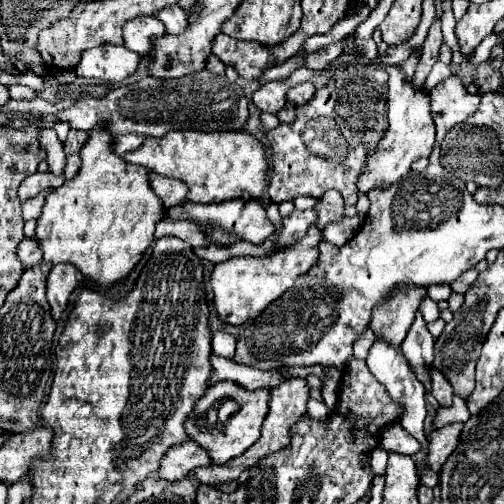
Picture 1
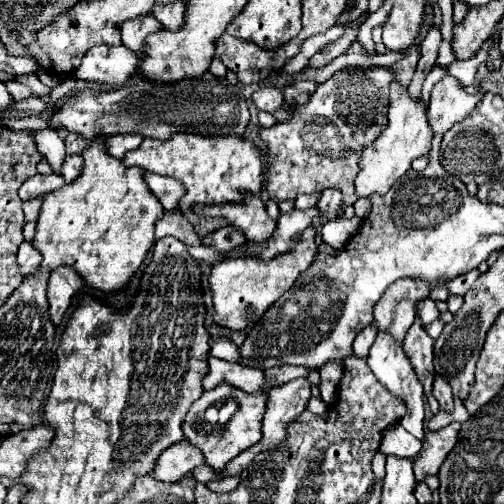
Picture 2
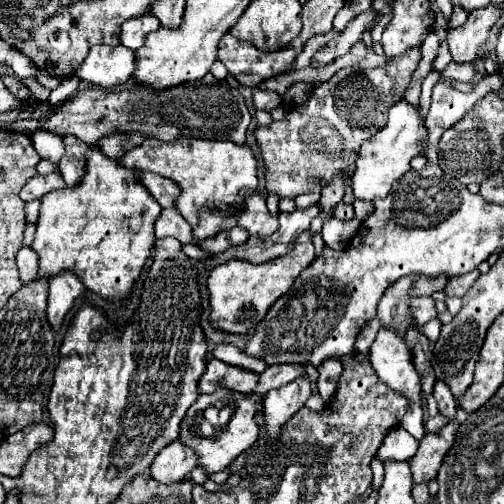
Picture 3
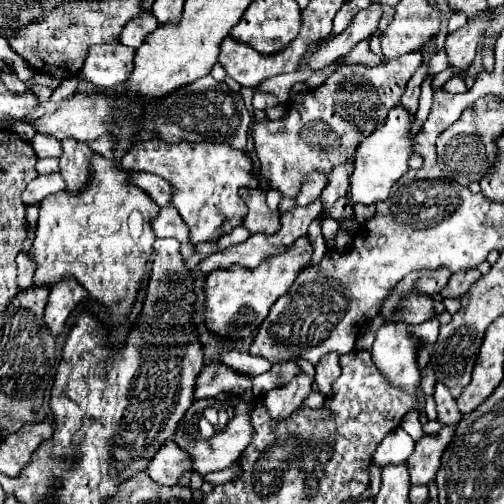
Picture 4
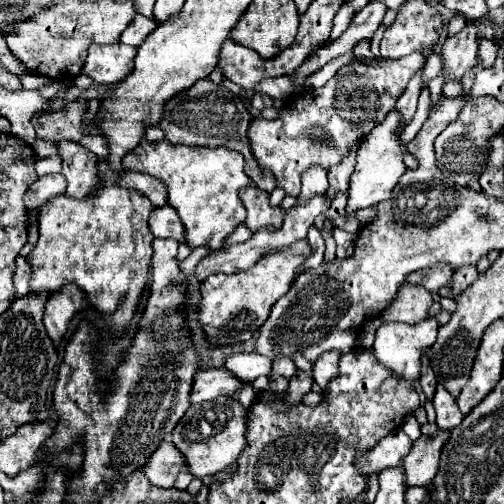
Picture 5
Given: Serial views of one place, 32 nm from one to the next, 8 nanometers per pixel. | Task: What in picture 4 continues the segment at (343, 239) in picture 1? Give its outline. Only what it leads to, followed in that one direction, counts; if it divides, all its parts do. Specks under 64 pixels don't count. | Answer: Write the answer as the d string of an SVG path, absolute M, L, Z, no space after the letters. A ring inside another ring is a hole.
M326 218L326 220L322 222L322 234L324 234L324 238L326 238L326 240L334 240L338 230L340 230L340 224L338 224L336 220Z

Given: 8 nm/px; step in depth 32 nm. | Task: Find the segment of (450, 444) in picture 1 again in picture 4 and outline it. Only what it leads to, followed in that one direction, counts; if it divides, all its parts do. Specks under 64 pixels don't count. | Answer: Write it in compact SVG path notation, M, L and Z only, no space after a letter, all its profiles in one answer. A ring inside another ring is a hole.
M440 428L440 432L432 436L422 436L414 452L404 462L410 474L410 484L430 484L440 468L440 458L448 442L452 440L454 428Z

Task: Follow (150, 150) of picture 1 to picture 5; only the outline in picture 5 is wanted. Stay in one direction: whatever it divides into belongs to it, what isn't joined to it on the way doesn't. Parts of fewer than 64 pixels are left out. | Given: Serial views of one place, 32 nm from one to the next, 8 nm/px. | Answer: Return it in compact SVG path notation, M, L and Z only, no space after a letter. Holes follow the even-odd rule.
M140 142L132 152L122 160L124 170L134 170L150 174L162 180L168 188L168 206L172 206L184 228L186 242L190 248L208 246L220 250L222 242L232 234L238 224L244 224L246 210L238 200L238 190L252 186L252 180L244 172L244 158L240 152L234 152L225 146L200 148L162 142Z

